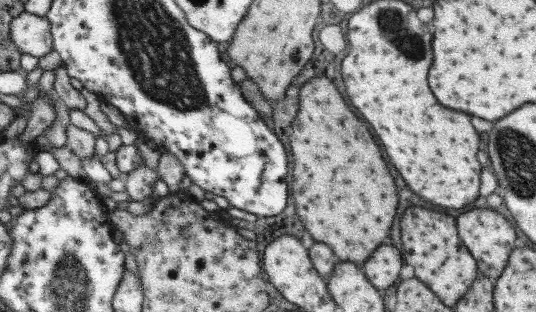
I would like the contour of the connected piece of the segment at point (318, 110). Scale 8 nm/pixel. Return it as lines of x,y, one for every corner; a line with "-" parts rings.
314,77
300,87
300,105
294,131
290,133
290,153
290,191
294,197
298,219
302,221
304,229
314,241
326,243
334,251
334,255
340,257
340,261
362,263
364,259
368,259
368,255
382,243
382,239
388,237
394,211
398,207
398,195
378,145
372,141
362,121
348,109
330,79

